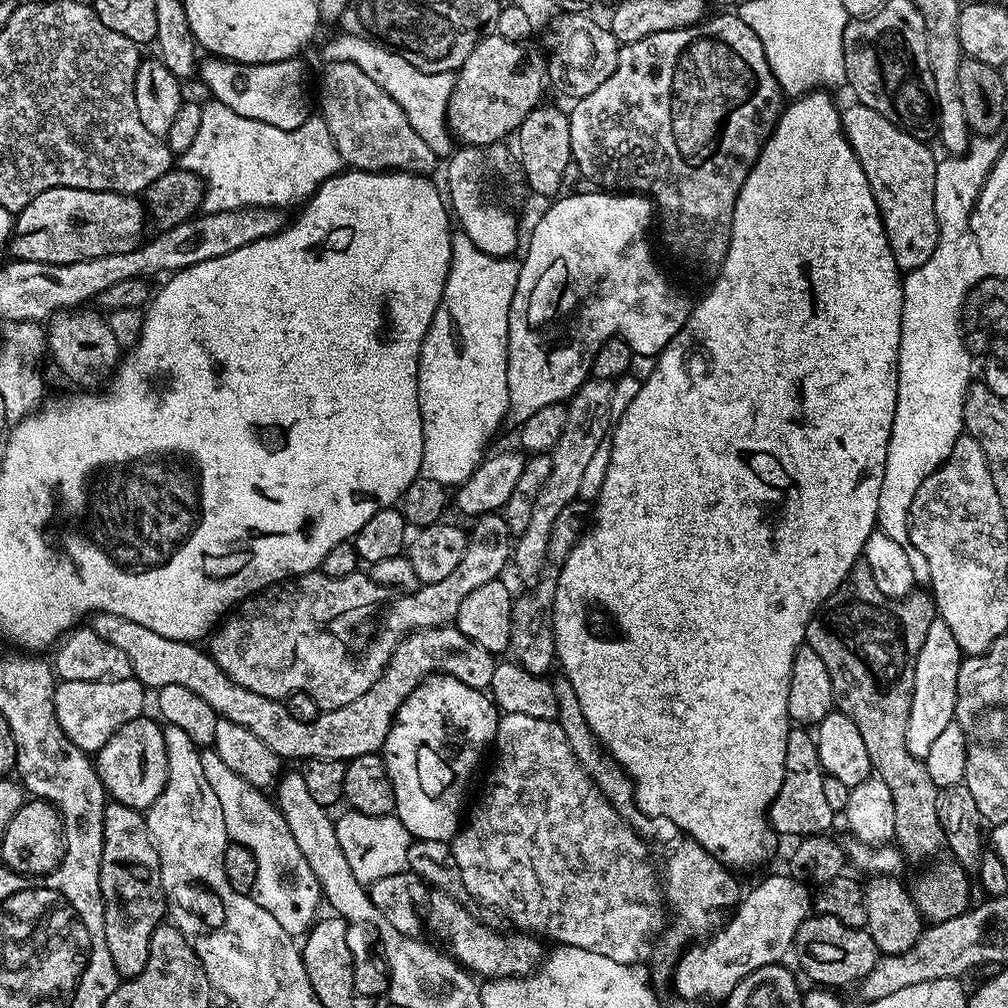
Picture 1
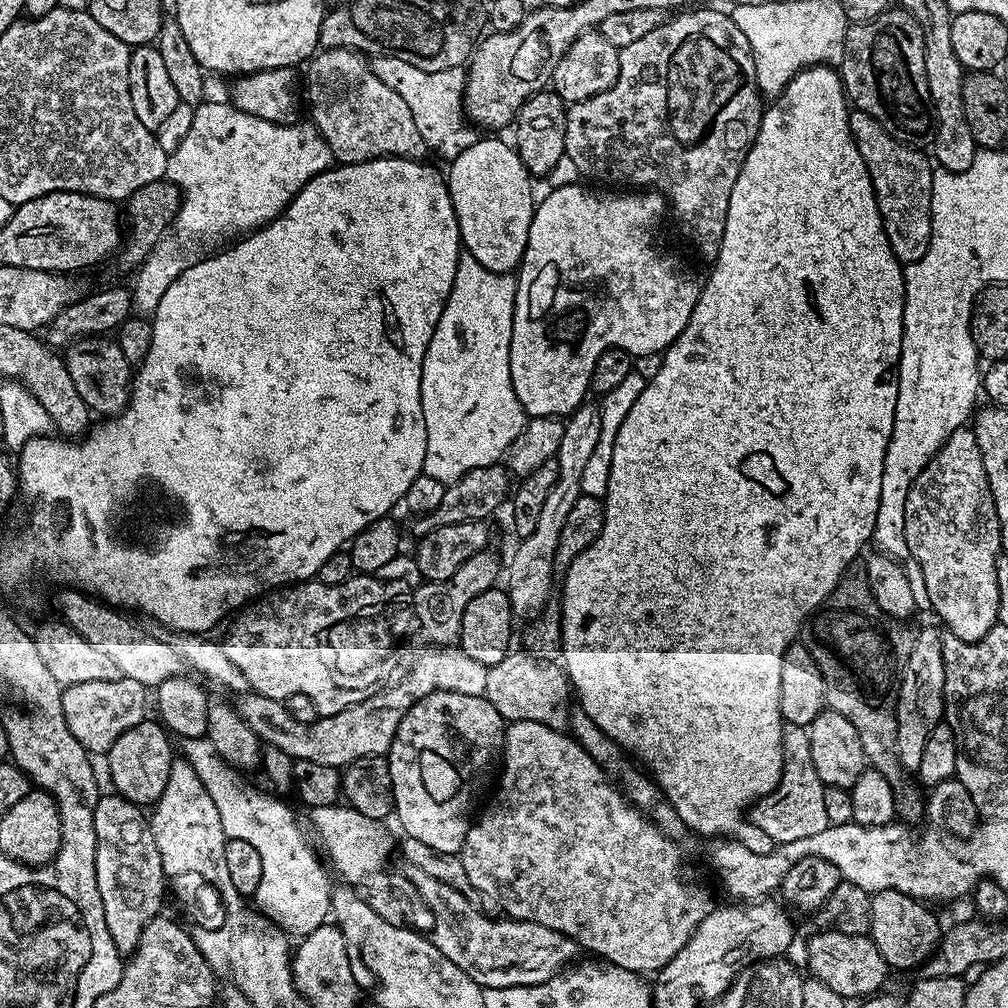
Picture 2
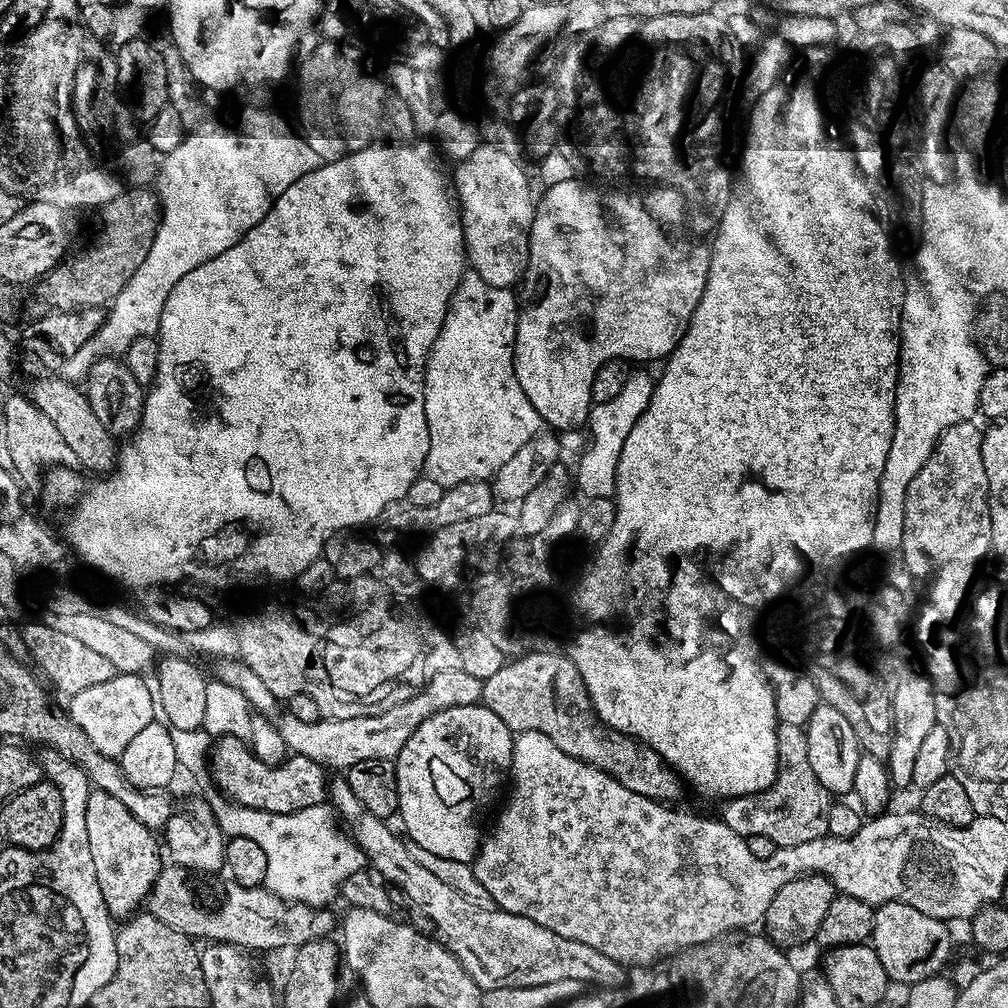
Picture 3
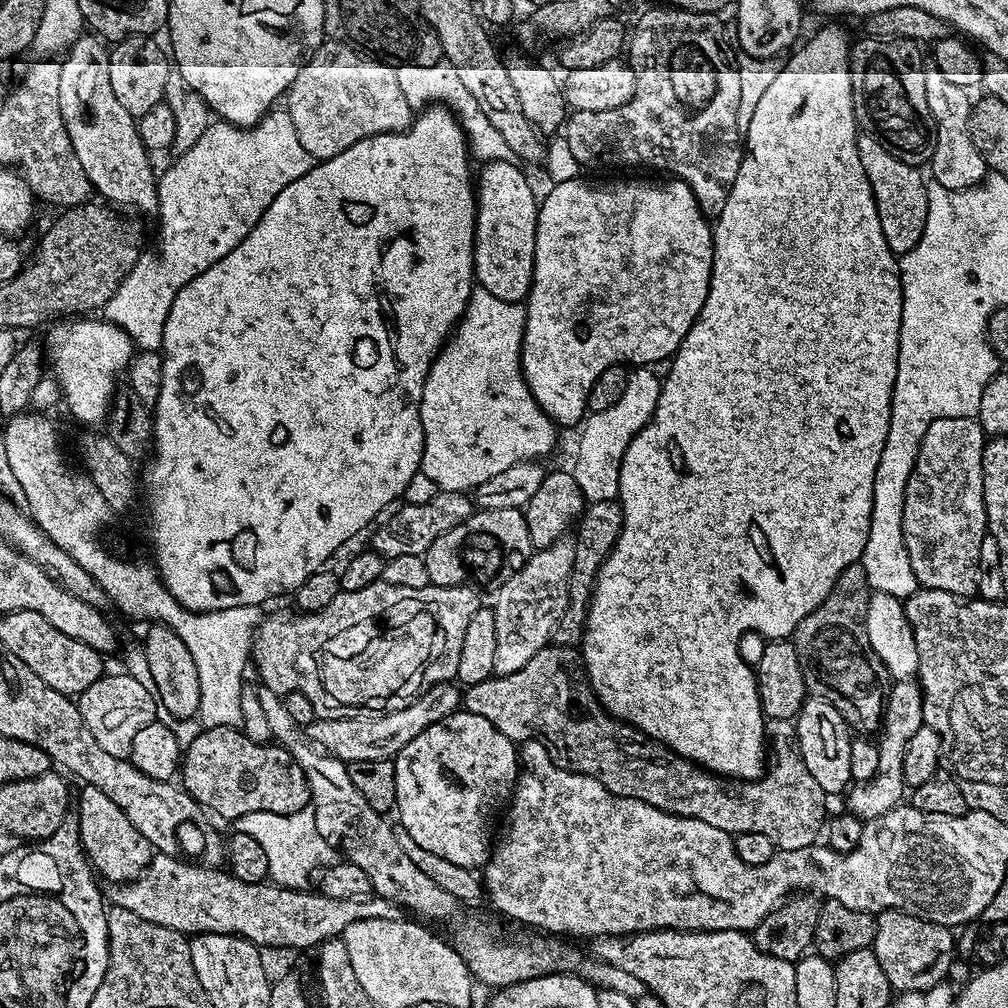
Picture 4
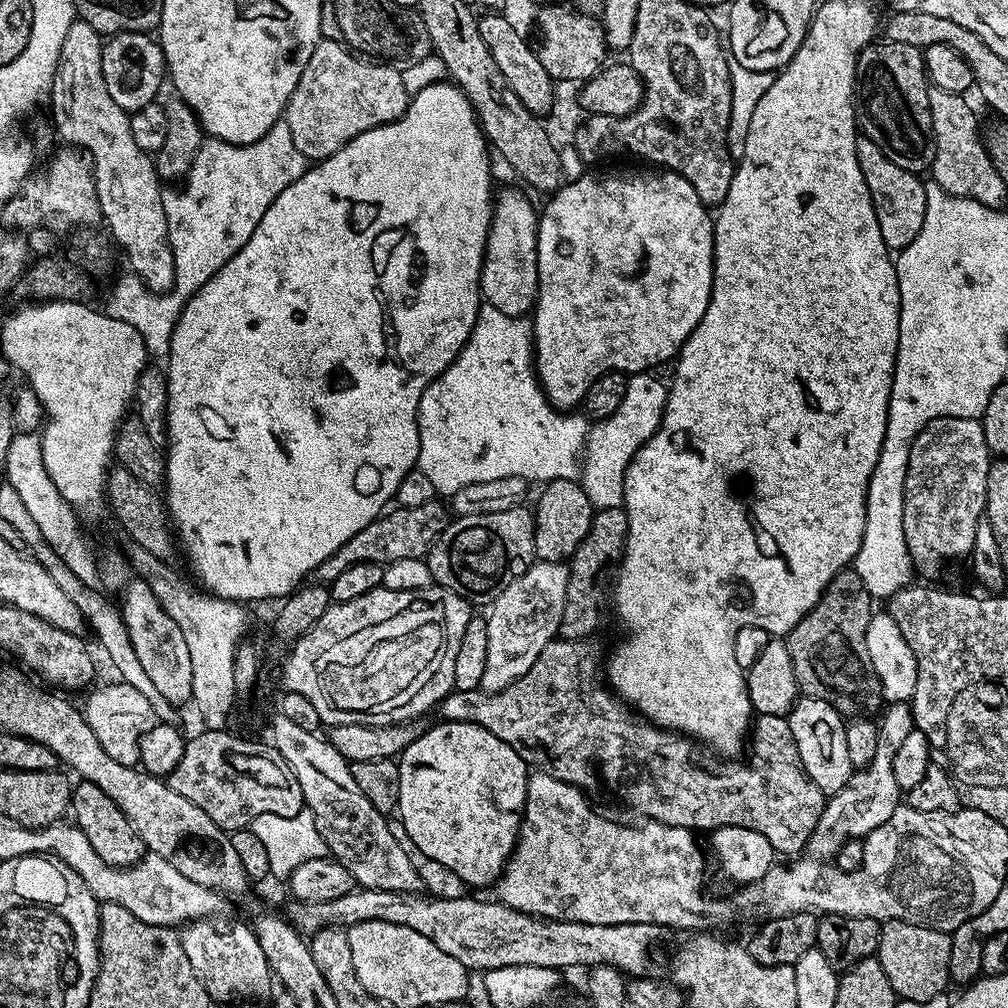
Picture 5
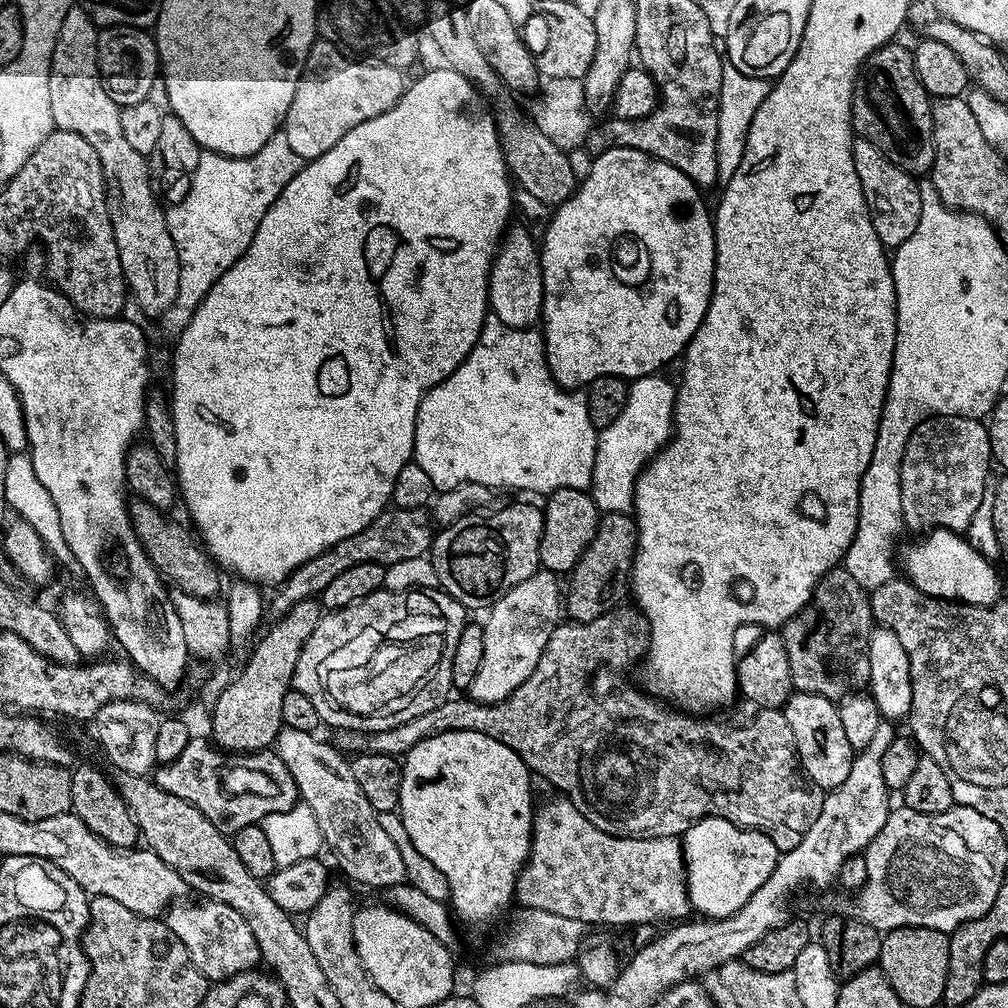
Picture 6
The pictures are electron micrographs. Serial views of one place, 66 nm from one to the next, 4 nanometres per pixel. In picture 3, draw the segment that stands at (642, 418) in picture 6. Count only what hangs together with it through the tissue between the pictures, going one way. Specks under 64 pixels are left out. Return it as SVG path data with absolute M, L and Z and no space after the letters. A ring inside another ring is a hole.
M629 371L626 386L622 386L622 390L614 398L610 398L610 402L591 409L586 428L592 431L592 437L588 440L588 449L580 456L580 465L574 468L575 487L577 489L580 487L588 500L615 497L618 458L622 454L622 446L626 446L630 430L634 430L638 418L646 410L652 397L653 387L653 377L647 371Z

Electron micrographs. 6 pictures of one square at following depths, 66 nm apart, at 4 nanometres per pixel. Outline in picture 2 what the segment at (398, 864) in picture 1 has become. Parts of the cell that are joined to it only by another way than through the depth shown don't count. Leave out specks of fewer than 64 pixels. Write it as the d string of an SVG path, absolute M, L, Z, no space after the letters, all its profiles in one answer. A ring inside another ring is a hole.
M347 804L316 807L311 809L310 815L335 870L345 883L357 884L366 875L383 871L390 850L394 848L387 839L383 821L363 817Z

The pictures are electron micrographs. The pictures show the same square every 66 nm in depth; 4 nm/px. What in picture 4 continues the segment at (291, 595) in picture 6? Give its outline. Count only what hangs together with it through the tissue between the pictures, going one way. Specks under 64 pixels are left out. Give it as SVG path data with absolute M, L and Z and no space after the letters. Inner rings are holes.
M437 491L436 496L430 498L430 502L422 502L422 506L401 503L396 510L397 512L373 534L370 544L371 551L388 560L402 558L402 554L423 556L425 552L429 552L430 546L434 546L439 536L454 530L454 526L466 522L466 518L472 516L474 500L471 495L463 492Z

